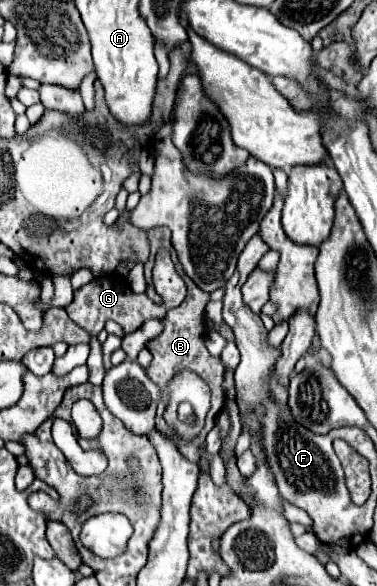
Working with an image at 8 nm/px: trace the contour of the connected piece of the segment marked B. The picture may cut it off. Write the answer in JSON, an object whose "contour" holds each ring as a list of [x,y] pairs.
{"contour":[[[184,274],[182,278],[184,278],[184,282],[186,282],[186,286],[188,286],[188,296],[186,296],[186,300],[184,300],[178,308],[172,308],[172,310],[166,312],[166,316],[164,316],[164,332],[146,344],[146,348],[148,348],[148,350],[152,352],[152,356],[154,356],[152,362],[150,362],[150,366],[146,368],[146,374],[148,374],[148,378],[154,380],[154,382],[160,386],[160,390],[162,390],[162,400],[160,400],[160,404],[158,404],[158,414],[156,414],[156,428],[158,428],[162,434],[166,434],[172,438],[176,438],[176,436],[174,436],[174,432],[172,432],[171,428],[168,428],[168,424],[166,424],[164,418],[162,418],[162,412],[166,410],[166,404],[168,404],[168,382],[170,382],[176,374],[180,374],[182,370],[190,370],[190,372],[196,372],[196,374],[210,386],[210,390],[212,390],[212,408],[210,408],[210,412],[208,412],[204,430],[202,430],[190,444],[186,444],[186,442],[180,440],[180,438],[174,439],[181,454],[189,461],[197,463],[200,460],[199,450],[202,448],[202,444],[204,444],[206,434],[208,434],[210,428],[214,426],[214,420],[216,420],[218,412],[220,412],[222,406],[224,406],[224,398],[226,398],[226,396],[224,396],[224,390],[222,390],[224,368],[222,368],[222,364],[220,364],[220,358],[214,358],[214,356],[206,350],[206,344],[204,344],[204,340],[206,340],[205,335],[207,334],[207,329],[206,332],[204,332],[204,309],[209,302],[210,294],[200,290],[186,274]]]}

